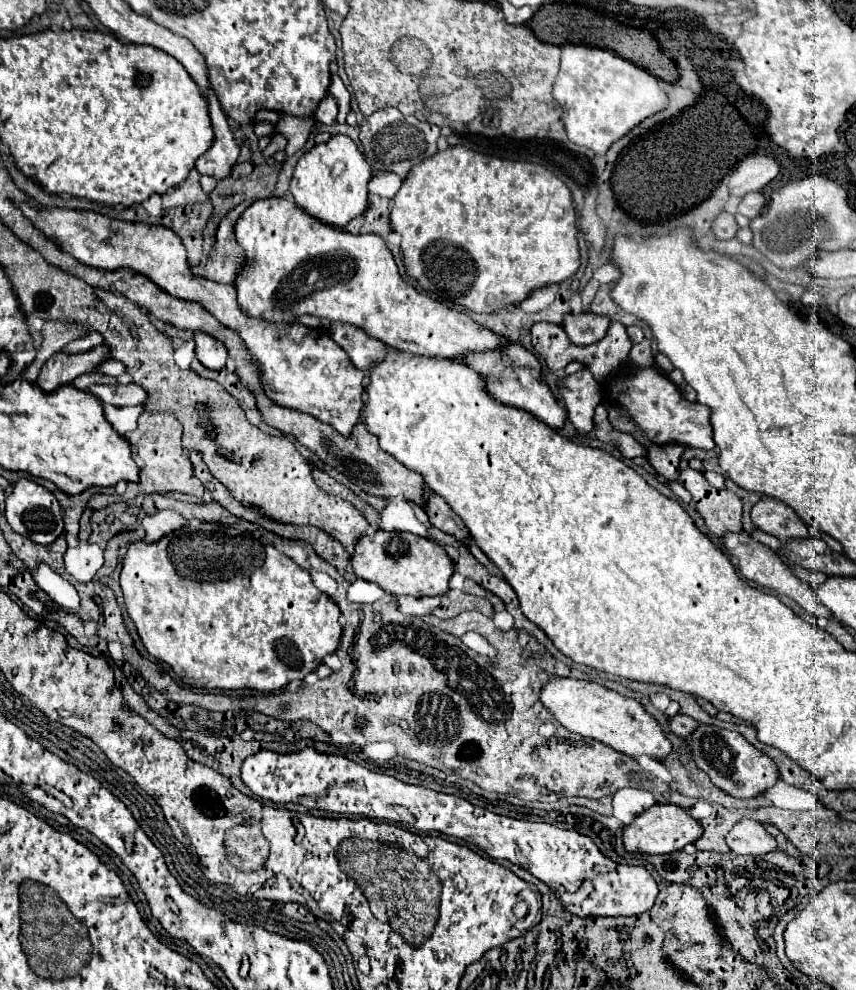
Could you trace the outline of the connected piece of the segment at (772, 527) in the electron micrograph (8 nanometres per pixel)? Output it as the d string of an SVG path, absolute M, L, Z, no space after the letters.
M773 498L759 500L753 506L751 520L753 520L753 524L759 530L763 530L763 532L767 532L767 534L771 534L775 538L779 538L781 542L809 538L807 524L803 522L803 518L799 518L781 500L773 500Z

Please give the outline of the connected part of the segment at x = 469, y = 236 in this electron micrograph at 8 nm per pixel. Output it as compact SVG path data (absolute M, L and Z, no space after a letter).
M465 146L439 150L411 168L393 198L391 226L403 236L401 252L407 276L417 280L431 298L459 304L479 314L517 306L533 290L559 284L579 268L575 206L565 182L539 164L501 160Z

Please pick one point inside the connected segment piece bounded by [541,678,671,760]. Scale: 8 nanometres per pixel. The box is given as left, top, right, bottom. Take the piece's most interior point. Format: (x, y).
(587, 709)

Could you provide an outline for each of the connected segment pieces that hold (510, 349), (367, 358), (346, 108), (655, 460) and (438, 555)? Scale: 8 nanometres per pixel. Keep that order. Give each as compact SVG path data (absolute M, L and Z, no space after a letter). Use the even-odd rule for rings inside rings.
M509 344L503 348L503 352L479 352L479 354L469 354L467 358L459 360L477 370L485 380L487 380L487 390L491 396L495 396L499 402L521 408L549 424L551 428L563 430L567 426L567 410L563 410L563 404L557 404L551 388L547 386L543 374L541 374L541 364L539 360L521 348L519 344Z
M331 322L329 336L349 354L351 362L369 374L373 362L379 362L387 354L387 346L371 336L359 326L347 326L347 322Z
M332 74L329 91L338 103L339 112L336 121L340 124L346 123L346 117L351 110L351 95L337 74Z
M653 444L647 450L647 458L665 480L675 482L679 476L679 458L683 450L685 450L683 444L665 444L665 446Z
M377 530L373 538L361 536L351 554L351 566L357 578L375 582L389 594L407 596L441 596L449 588L453 562L447 552L433 540L425 540L411 532L385 532Z

